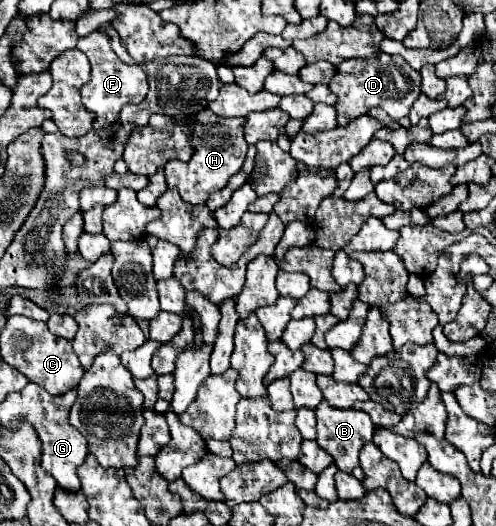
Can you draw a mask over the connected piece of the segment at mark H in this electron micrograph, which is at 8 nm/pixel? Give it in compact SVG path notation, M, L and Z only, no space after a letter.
M208 107L204 111L198 111L198 115L192 115L192 159L190 161L168 161L164 171L166 171L166 183L168 187L176 187L180 197L186 203L192 205L204 205L206 199L214 193L220 191L224 185L228 185L228 179L236 175L246 159L246 149L248 143L244 143L244 119L226 119L220 117Z

